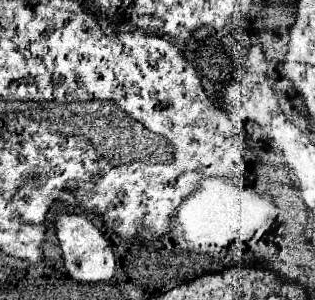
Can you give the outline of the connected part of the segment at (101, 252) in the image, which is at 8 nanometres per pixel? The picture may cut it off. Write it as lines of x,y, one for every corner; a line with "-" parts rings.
59,214
55,220
57,238
63,250
63,262
71,278
79,282
105,282
115,274
115,256
101,230
83,214

